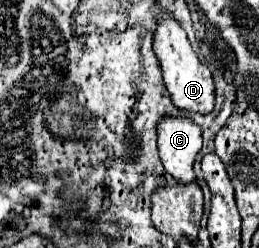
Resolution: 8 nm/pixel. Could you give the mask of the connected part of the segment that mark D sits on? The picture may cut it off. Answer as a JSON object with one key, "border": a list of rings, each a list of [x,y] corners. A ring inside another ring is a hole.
{"border":[[[158,17],[158,29],[156,29],[156,37],[154,37],[154,51],[160,59],[162,65],[162,75],[164,75],[164,85],[170,91],[172,103],[186,113],[210,113],[214,109],[216,103],[216,95],[214,95],[214,79],[212,73],[206,65],[202,65],[198,61],[198,57],[194,55],[184,29],[170,17]]]}

